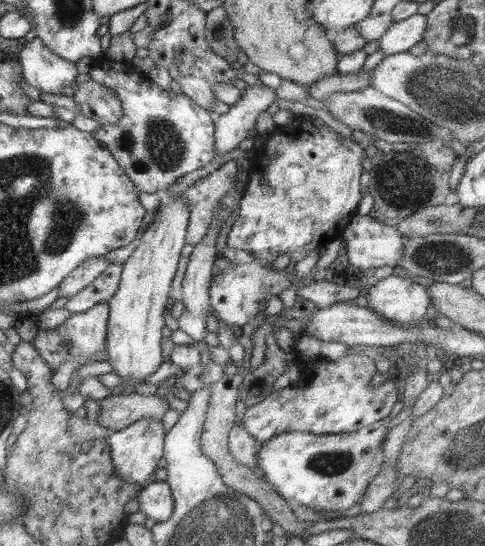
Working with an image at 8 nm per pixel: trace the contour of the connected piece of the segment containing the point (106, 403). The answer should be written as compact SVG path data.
M137 393L105 395L97 401L99 414L93 422L114 432L129 426L141 418L157 418L162 420L163 414L169 410L165 398L150 394L143 396Z

